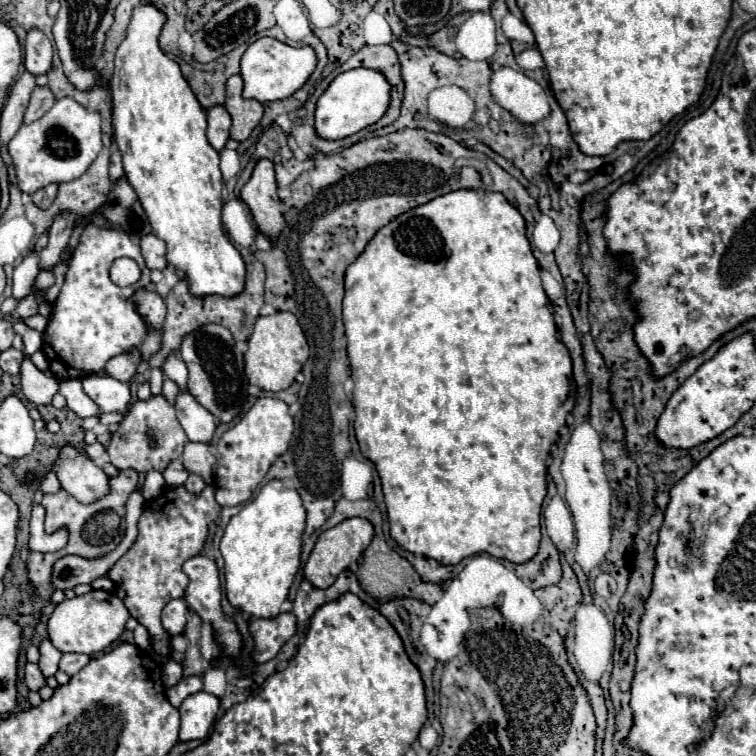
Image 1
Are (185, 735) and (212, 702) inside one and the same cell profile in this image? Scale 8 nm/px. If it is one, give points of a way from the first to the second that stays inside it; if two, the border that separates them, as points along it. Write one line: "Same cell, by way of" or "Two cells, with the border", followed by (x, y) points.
Same cell, by way of (189, 723)

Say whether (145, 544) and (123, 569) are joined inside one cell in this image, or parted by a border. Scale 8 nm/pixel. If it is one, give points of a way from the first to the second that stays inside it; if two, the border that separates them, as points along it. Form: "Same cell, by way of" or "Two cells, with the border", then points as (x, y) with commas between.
Same cell, by way of (137, 561)

